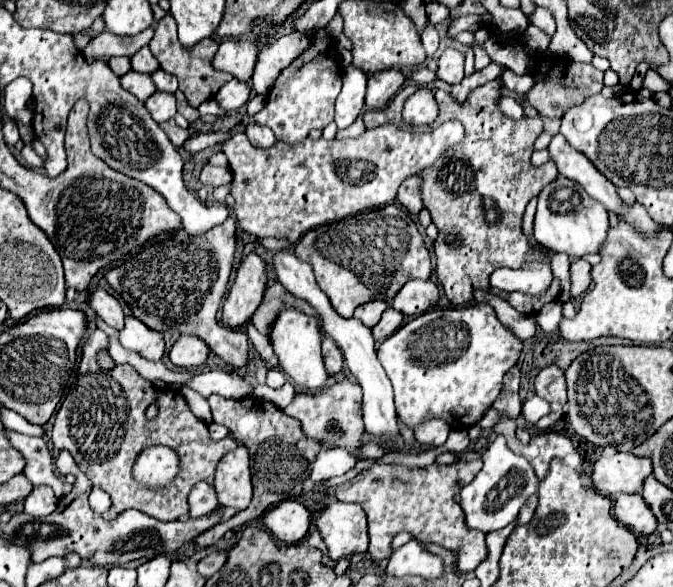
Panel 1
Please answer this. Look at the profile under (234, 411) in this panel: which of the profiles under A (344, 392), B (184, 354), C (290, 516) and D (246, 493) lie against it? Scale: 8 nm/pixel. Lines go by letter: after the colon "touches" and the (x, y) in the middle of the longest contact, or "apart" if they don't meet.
A: touches (301, 427)
B: apart
C: touches (275, 504)
D: touches (251, 475)

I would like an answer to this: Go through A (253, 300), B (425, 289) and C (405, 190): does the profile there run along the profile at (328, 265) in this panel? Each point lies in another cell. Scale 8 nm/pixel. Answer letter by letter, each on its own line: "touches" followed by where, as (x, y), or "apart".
A: apart
B: touches (405, 284)
C: touches (403, 207)

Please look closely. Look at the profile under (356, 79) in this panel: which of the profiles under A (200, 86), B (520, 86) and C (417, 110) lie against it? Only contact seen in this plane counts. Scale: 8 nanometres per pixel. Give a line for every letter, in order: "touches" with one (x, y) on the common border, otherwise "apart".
A: apart
B: apart
C: apart

